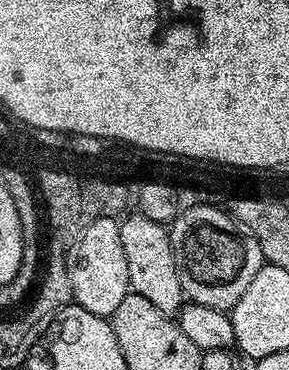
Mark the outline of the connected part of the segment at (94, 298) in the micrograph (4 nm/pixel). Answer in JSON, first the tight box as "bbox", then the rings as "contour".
{"bbox":[70,218,130,318],"contour":[[[115,218],[94,220],[75,239],[76,255],[70,258],[72,296],[75,305],[108,318],[130,292],[126,255],[122,250],[120,222]]]}

